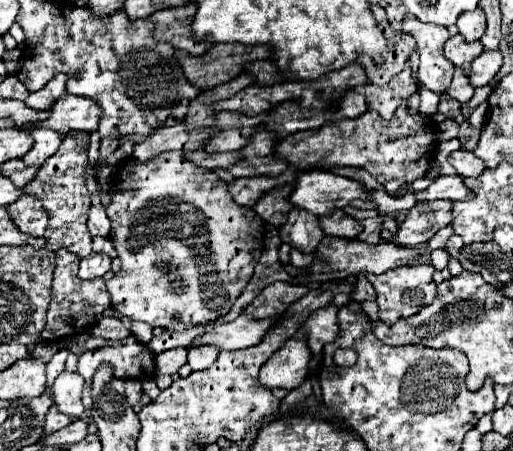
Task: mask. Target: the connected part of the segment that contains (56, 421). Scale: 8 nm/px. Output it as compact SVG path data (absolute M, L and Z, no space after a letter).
M55 405L49 409L47 413L47 421L45 421L45 435L51 435L63 427L67 427L69 423L73 423L73 419L69 415L63 415Z

